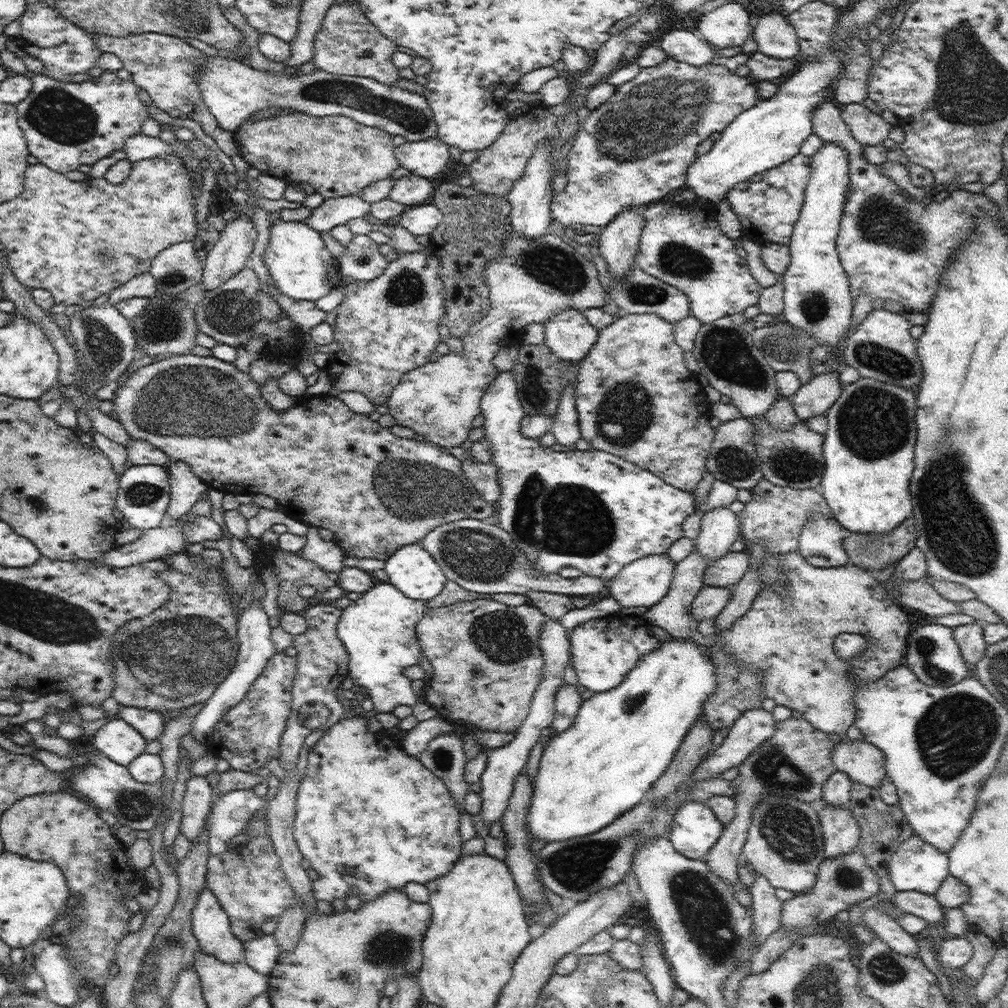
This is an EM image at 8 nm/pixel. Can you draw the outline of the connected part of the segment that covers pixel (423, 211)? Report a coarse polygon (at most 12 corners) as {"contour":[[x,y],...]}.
{"contour":[[431,201],[408,208],[398,225],[430,235],[444,219]]}

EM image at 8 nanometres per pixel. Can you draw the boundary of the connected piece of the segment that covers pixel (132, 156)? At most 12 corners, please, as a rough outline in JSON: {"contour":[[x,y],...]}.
{"contour":[[136,133],[122,147],[133,163],[162,154],[193,157],[186,142]]}

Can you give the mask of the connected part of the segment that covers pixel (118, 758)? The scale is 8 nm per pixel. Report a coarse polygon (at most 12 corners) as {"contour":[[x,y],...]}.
{"contour":[[114,717],[94,735],[93,746],[119,765],[144,753],[147,741]]}

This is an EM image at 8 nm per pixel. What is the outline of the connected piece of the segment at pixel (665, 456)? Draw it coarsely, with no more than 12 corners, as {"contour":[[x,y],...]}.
{"contour":[[622,313],[579,362],[581,438],[693,493],[711,404],[675,323]]}

